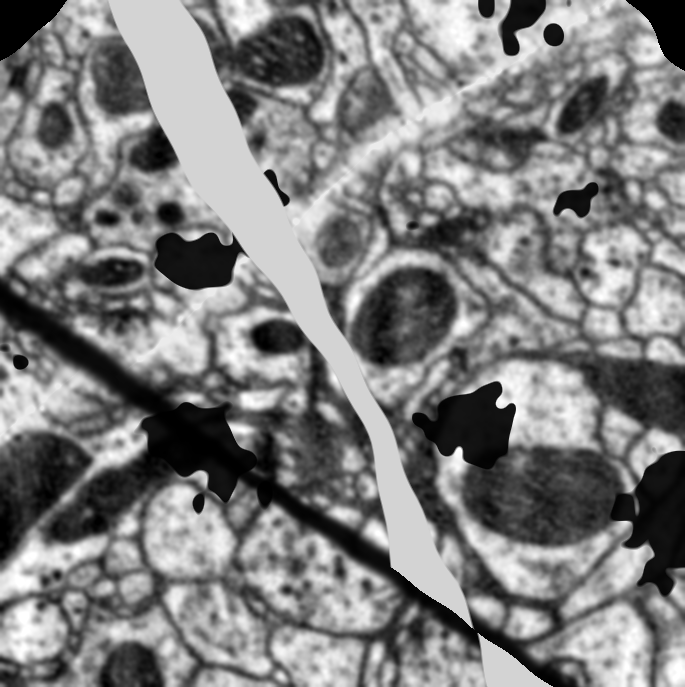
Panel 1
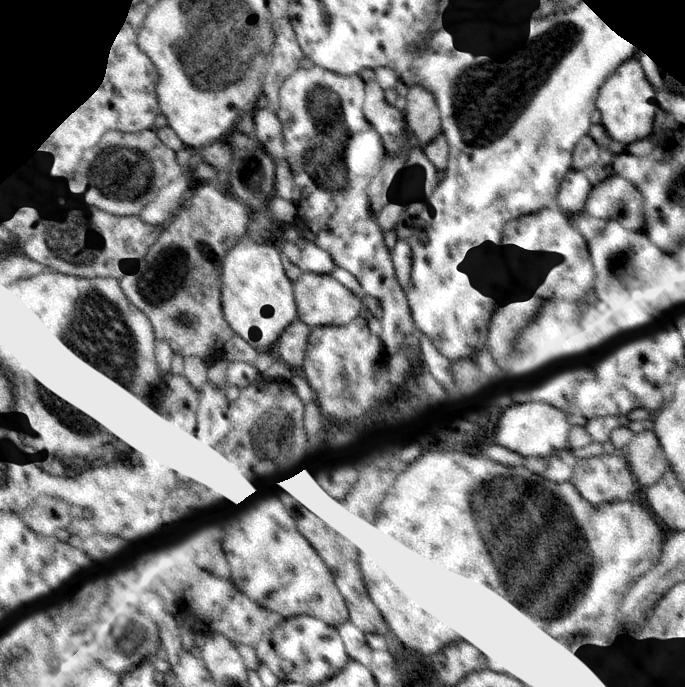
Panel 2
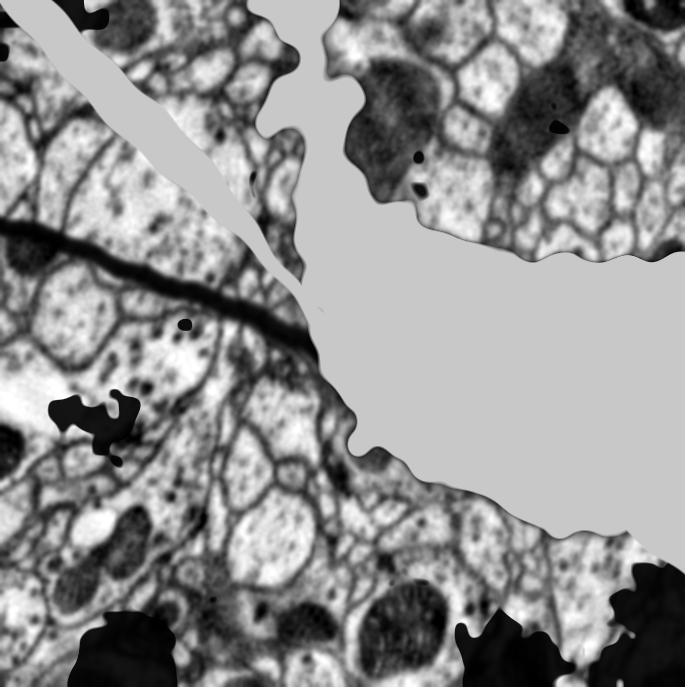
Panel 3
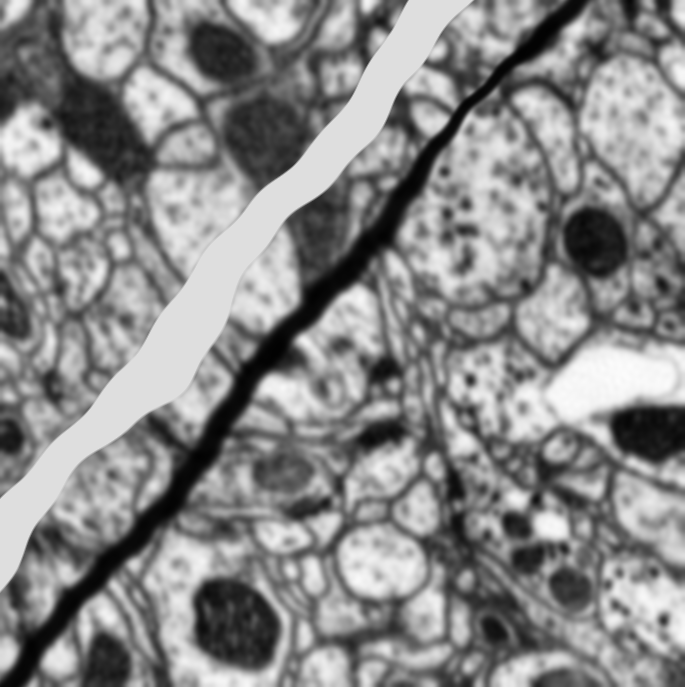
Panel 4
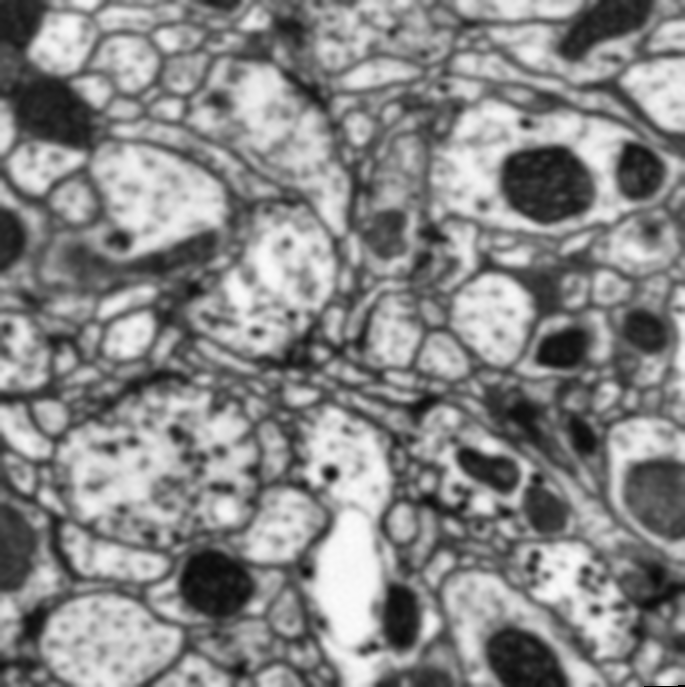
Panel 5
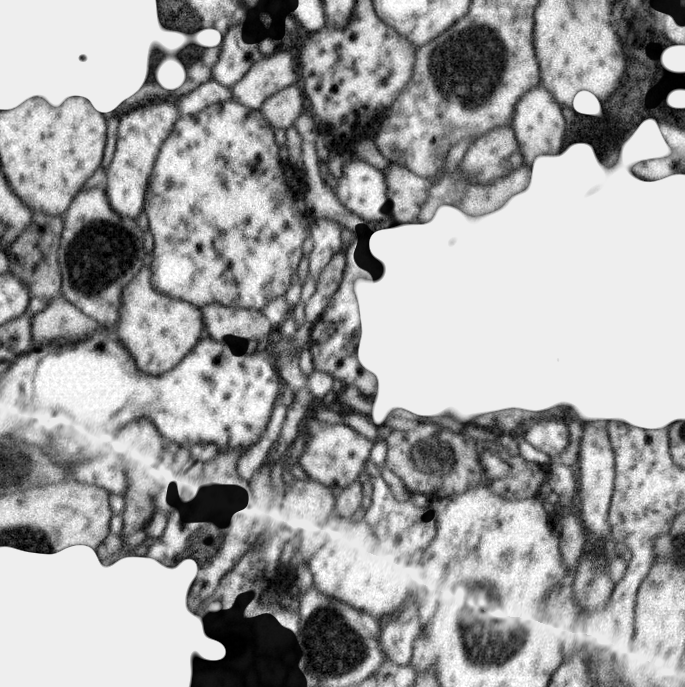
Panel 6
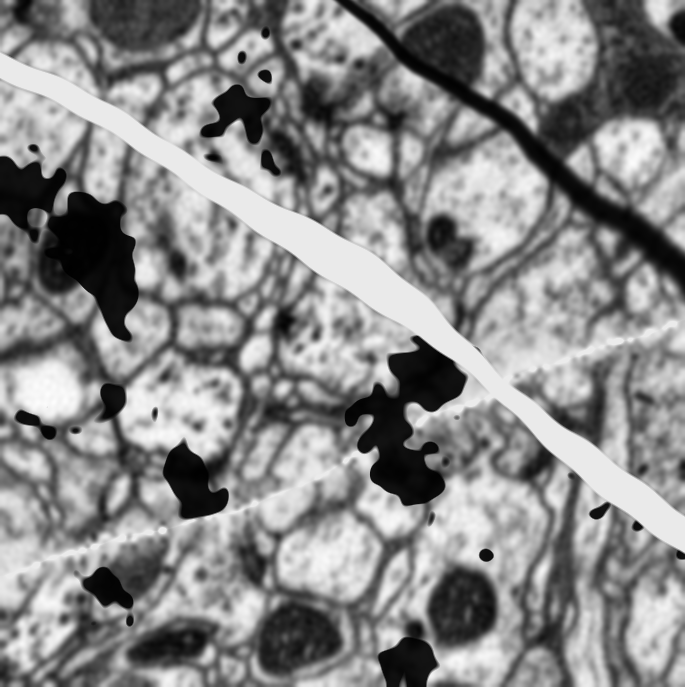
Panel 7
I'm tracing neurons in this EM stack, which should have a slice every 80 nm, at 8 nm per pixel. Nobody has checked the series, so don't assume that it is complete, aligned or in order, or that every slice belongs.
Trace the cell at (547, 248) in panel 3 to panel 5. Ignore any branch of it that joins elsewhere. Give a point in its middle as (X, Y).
(181, 74)

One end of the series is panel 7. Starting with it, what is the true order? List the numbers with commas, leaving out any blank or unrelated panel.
7, 6, 5, 4, 3, 2, 1

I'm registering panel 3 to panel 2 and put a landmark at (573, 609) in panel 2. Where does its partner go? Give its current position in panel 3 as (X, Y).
(412, 57)

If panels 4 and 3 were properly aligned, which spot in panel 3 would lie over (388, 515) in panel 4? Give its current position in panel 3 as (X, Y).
(276, 486)

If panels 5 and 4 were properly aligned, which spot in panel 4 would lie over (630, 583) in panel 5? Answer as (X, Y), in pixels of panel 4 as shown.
(652, 665)

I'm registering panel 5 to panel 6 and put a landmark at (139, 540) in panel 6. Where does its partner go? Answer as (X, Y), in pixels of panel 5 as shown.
(494, 541)

